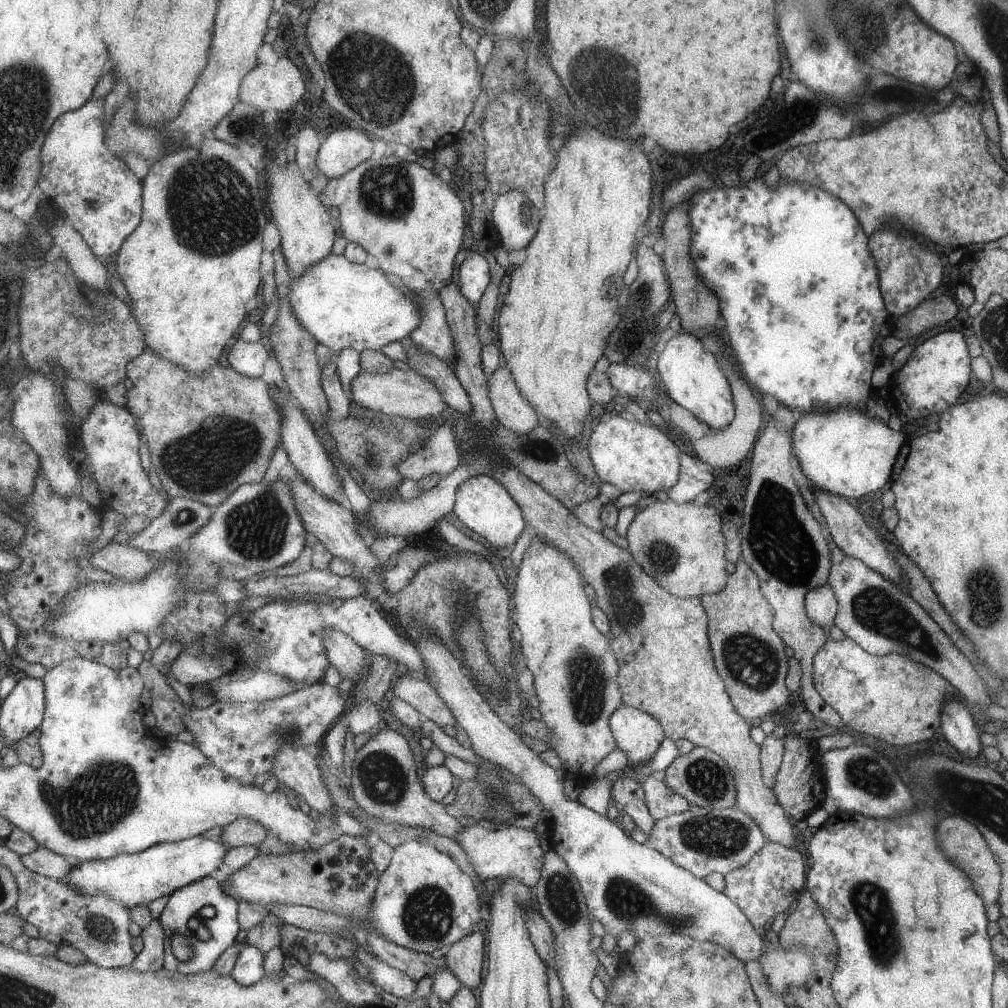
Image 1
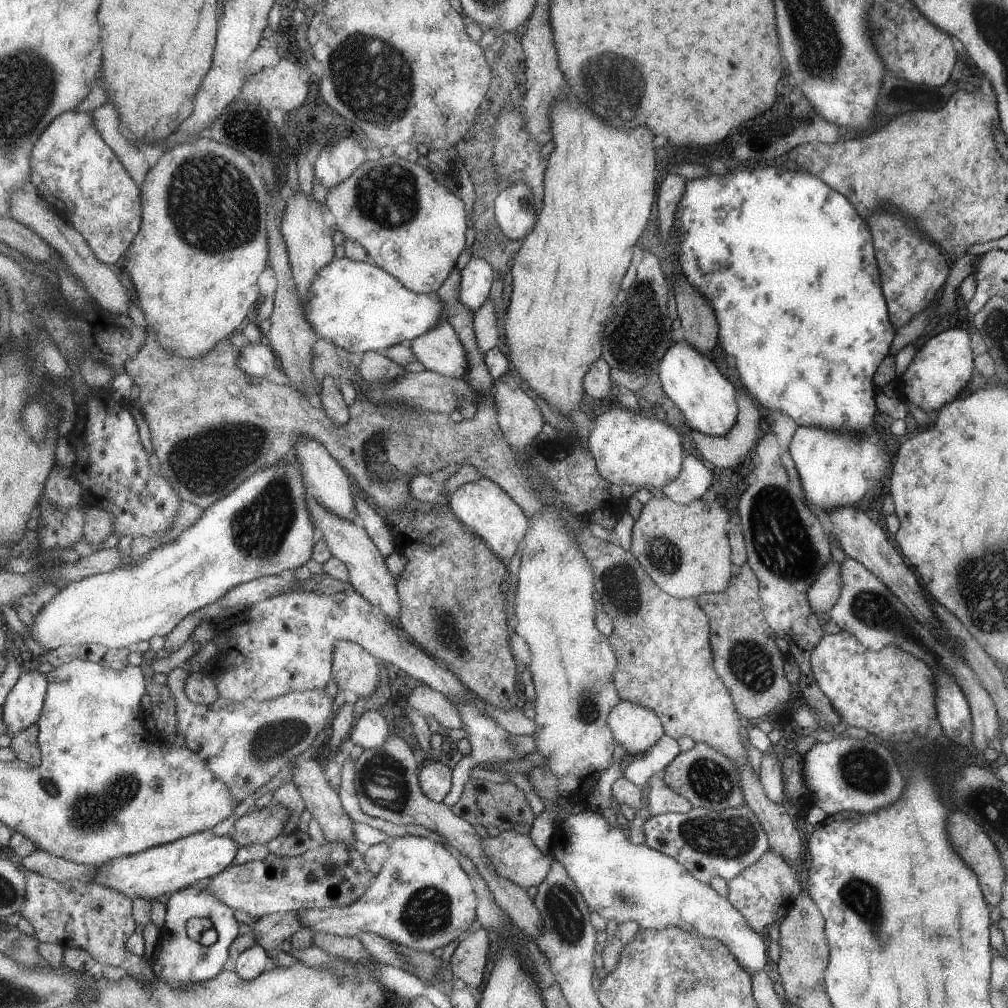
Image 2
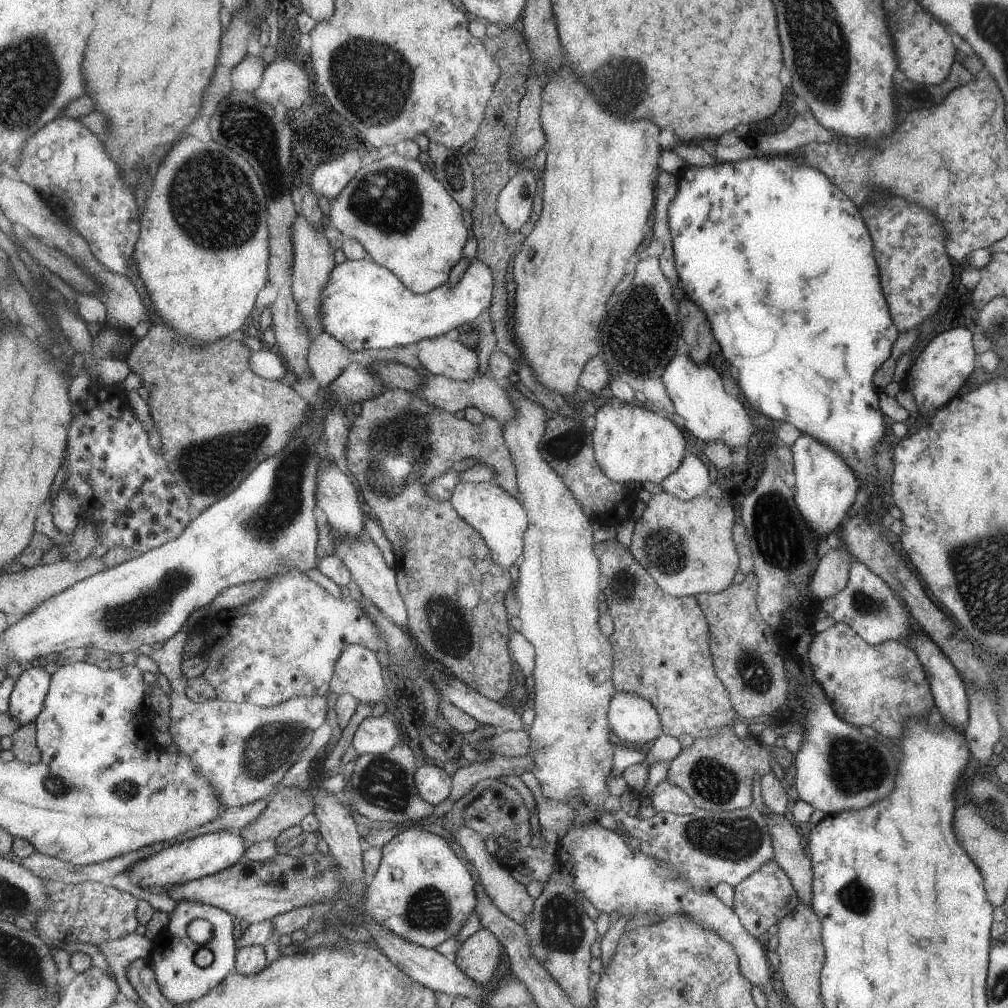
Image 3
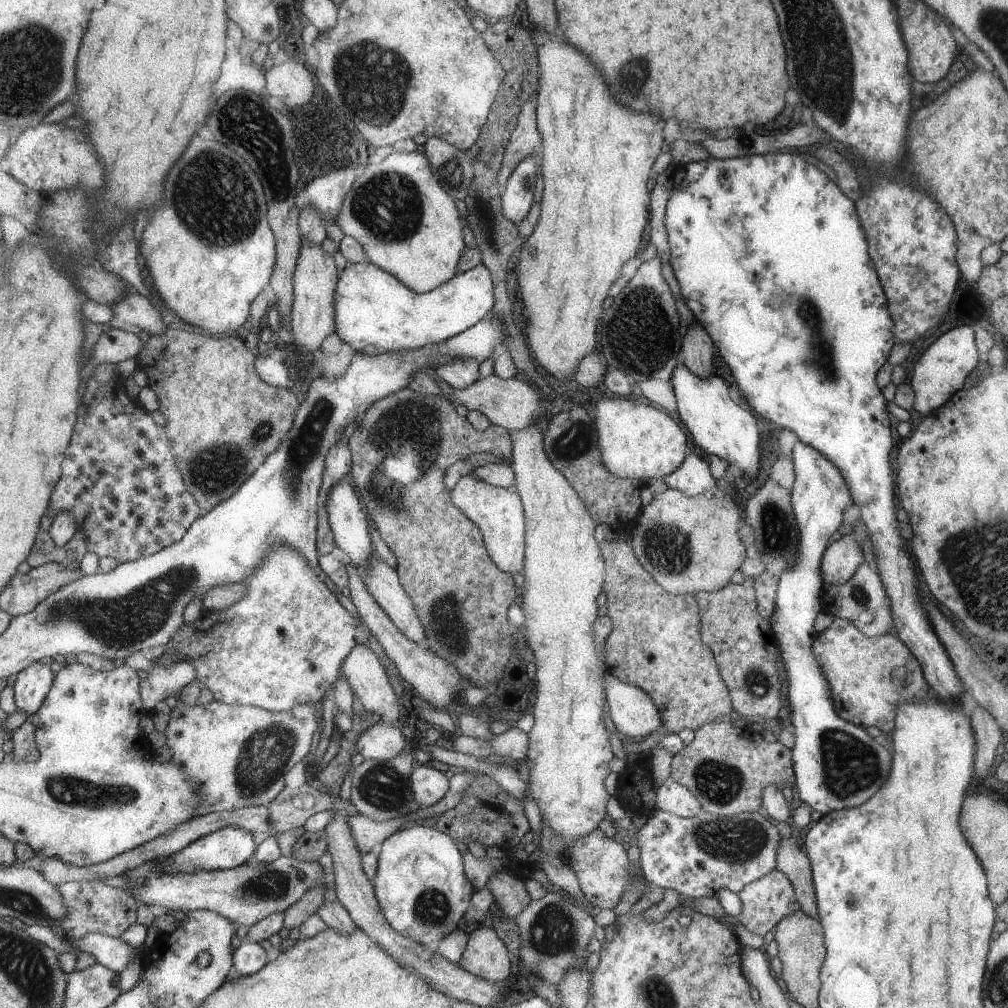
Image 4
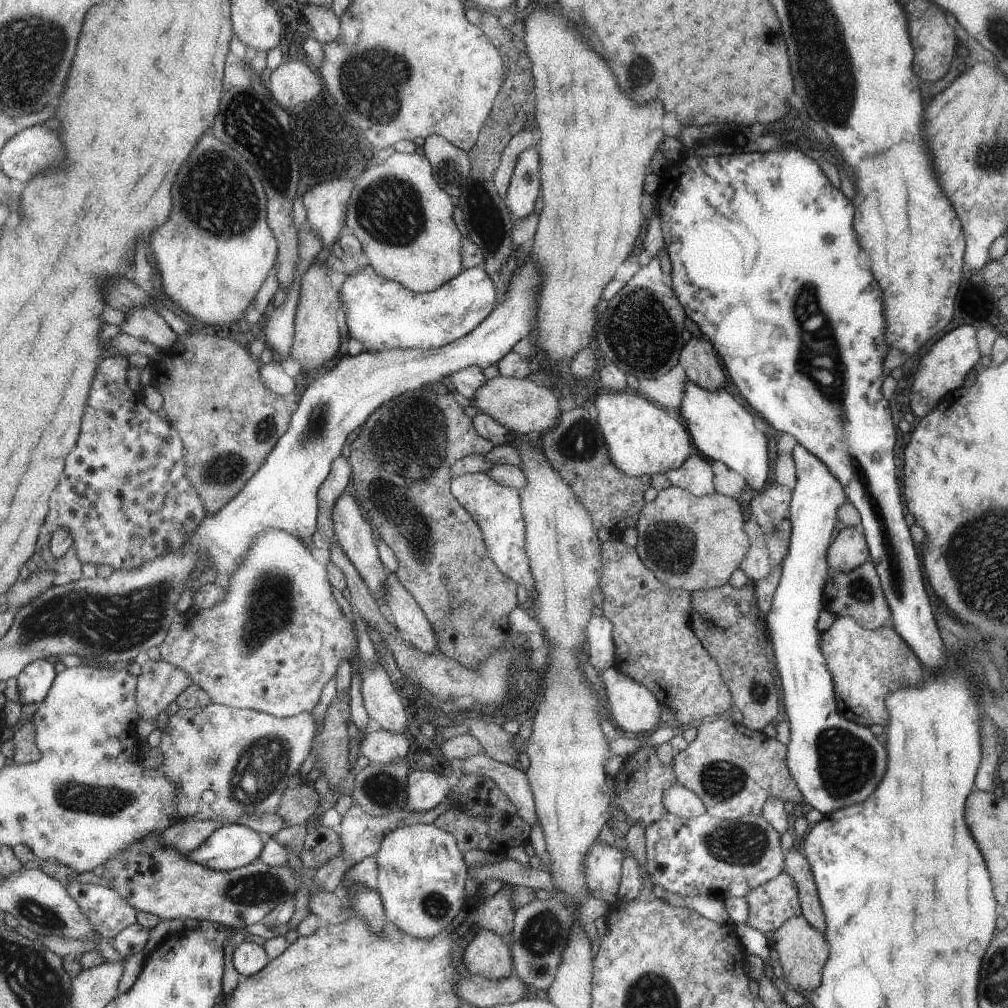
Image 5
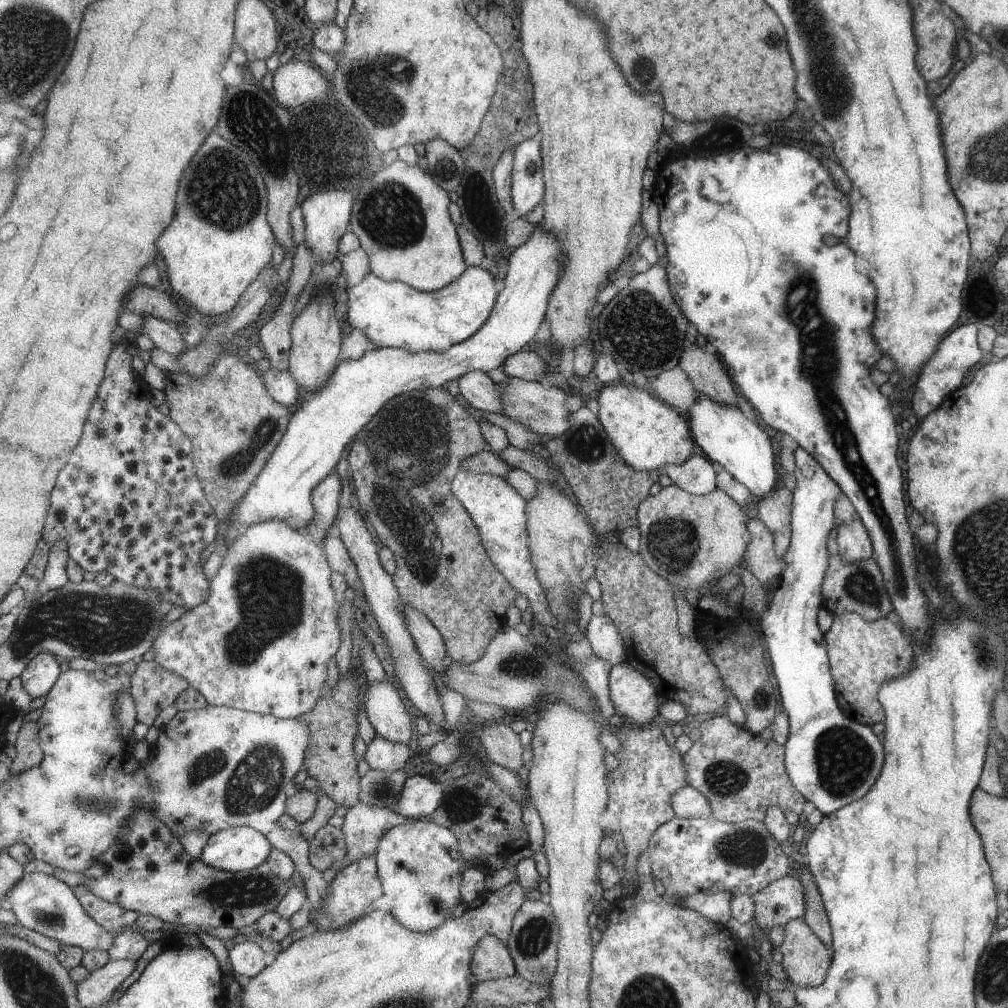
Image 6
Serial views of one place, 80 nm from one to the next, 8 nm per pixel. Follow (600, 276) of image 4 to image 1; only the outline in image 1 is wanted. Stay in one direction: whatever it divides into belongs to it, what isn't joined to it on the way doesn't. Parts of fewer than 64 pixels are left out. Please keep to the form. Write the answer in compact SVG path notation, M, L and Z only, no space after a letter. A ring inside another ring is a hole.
M581 128L577 131L572 130L572 134L565 134L565 142L561 146L558 161L555 163L555 168L550 172L549 177L546 178L545 184L545 201L544 213L541 225L538 226L538 232L530 240L529 244L524 248L525 260L518 266L508 269L507 279L510 280L508 291L504 295L503 302L499 316L497 318L497 330L499 337L499 348L504 366L508 368L517 384L518 390L525 396L526 401L537 412L539 424L545 428L553 426L553 428L560 431L564 438L571 438L573 442L577 442L583 420L591 408L591 402L587 392L585 392L585 380L587 374L591 372L593 364L605 354L607 340L613 332L615 325L619 322L619 304L616 301L620 290L624 286L622 281L625 268L630 264L631 252L635 248L635 232L637 228L645 222L647 212L649 212L649 198L651 198L651 170L649 170L649 160L645 158L645 154L637 148L627 150L629 144L637 144L631 140L615 140L608 136L603 136L603 133L593 130L593 128Z

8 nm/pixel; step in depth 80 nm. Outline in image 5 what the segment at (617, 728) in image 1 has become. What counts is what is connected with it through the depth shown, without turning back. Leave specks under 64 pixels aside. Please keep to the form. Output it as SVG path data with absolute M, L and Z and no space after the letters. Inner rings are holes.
M614 666L606 668L599 673L599 678L605 687L605 696L608 705L608 716L615 727L622 731L631 732L638 736L647 735L649 728L653 728L657 722L660 722L659 704L655 700L654 694L641 683L627 678L622 672L619 672Z

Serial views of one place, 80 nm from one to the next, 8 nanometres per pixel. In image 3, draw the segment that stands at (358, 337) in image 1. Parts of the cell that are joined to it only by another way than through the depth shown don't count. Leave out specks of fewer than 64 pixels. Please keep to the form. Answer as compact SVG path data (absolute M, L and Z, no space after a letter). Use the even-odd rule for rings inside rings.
M473 258L465 269L461 280L454 285L448 282L423 294L411 292L406 285L385 267L373 263L369 259L348 261L335 265L330 270L329 281L321 294L322 330L340 342L349 352L357 350L385 350L385 348L413 347L424 338L438 337L439 334L457 330L459 325L473 323L479 314L489 310L494 280L491 280L491 269L483 261Z

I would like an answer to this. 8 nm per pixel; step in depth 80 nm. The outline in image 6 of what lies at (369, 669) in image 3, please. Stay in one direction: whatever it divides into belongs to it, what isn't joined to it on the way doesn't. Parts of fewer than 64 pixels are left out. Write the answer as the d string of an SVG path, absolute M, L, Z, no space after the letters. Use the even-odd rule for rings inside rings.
M371 681L366 686L362 704L375 735L413 746L416 735L411 731L409 713L389 681Z

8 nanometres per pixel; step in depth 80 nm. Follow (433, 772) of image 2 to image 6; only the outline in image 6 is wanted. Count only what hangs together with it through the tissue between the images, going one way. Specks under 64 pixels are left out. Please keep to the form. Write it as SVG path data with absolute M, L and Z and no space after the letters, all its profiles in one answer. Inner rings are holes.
M414 774L405 779L399 800L393 808L410 820L427 818L441 804L445 784L424 775Z

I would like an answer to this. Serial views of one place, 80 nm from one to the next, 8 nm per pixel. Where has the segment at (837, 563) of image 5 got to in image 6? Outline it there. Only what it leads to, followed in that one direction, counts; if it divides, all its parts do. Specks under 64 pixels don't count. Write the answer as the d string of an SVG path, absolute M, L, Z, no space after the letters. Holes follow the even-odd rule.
M859 520L836 527L836 544L838 555L844 563L865 561L874 554L866 527Z

